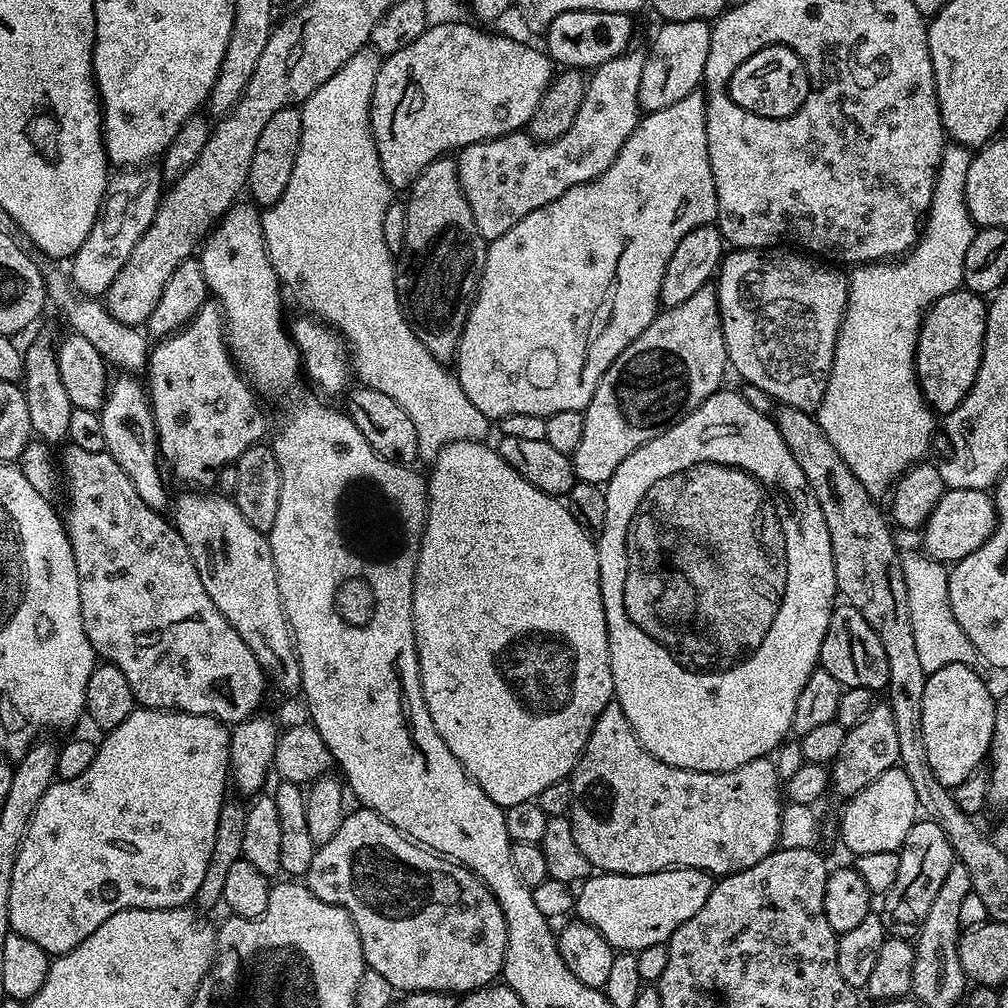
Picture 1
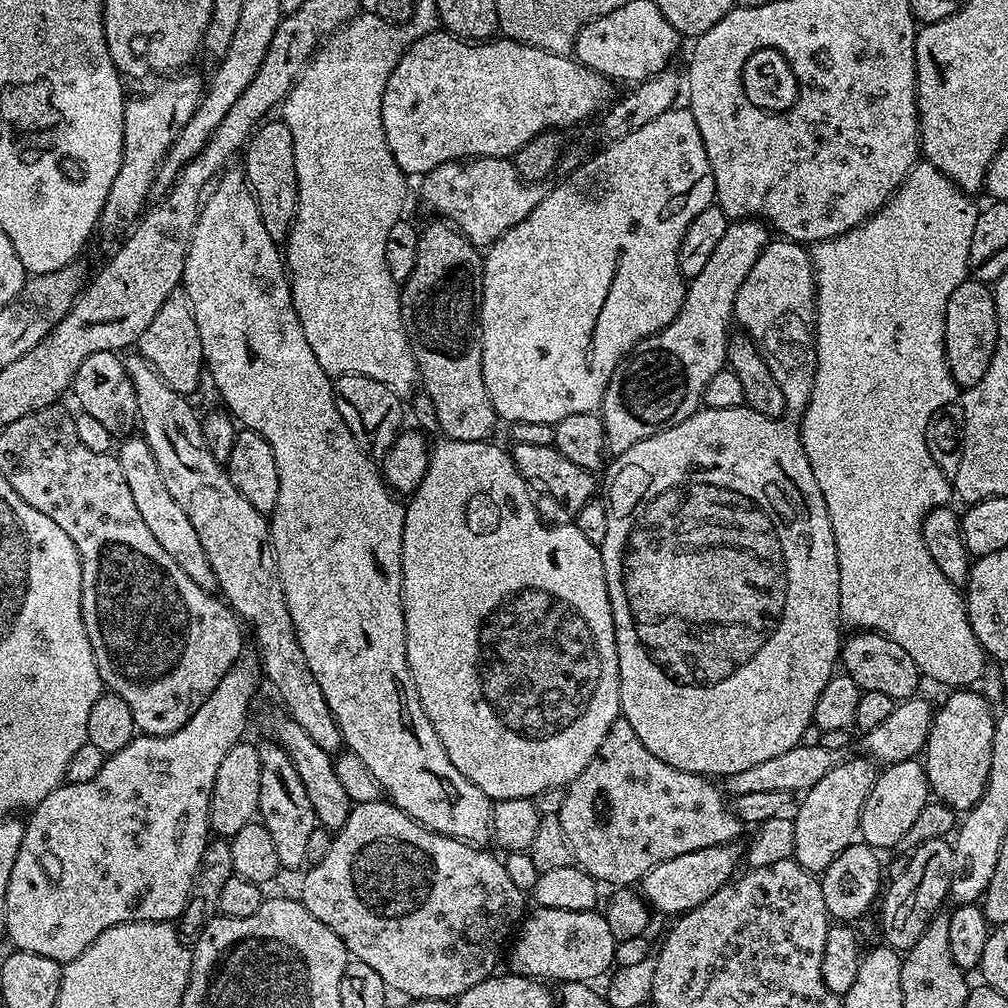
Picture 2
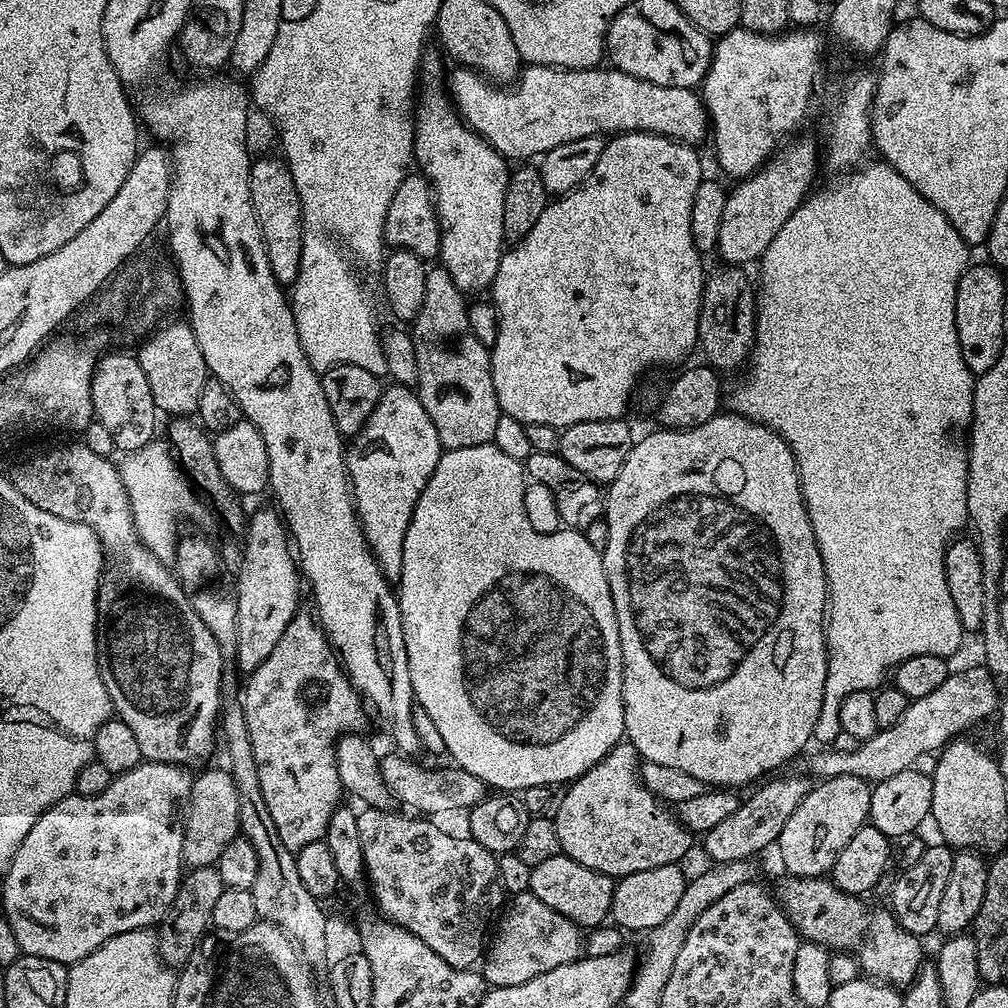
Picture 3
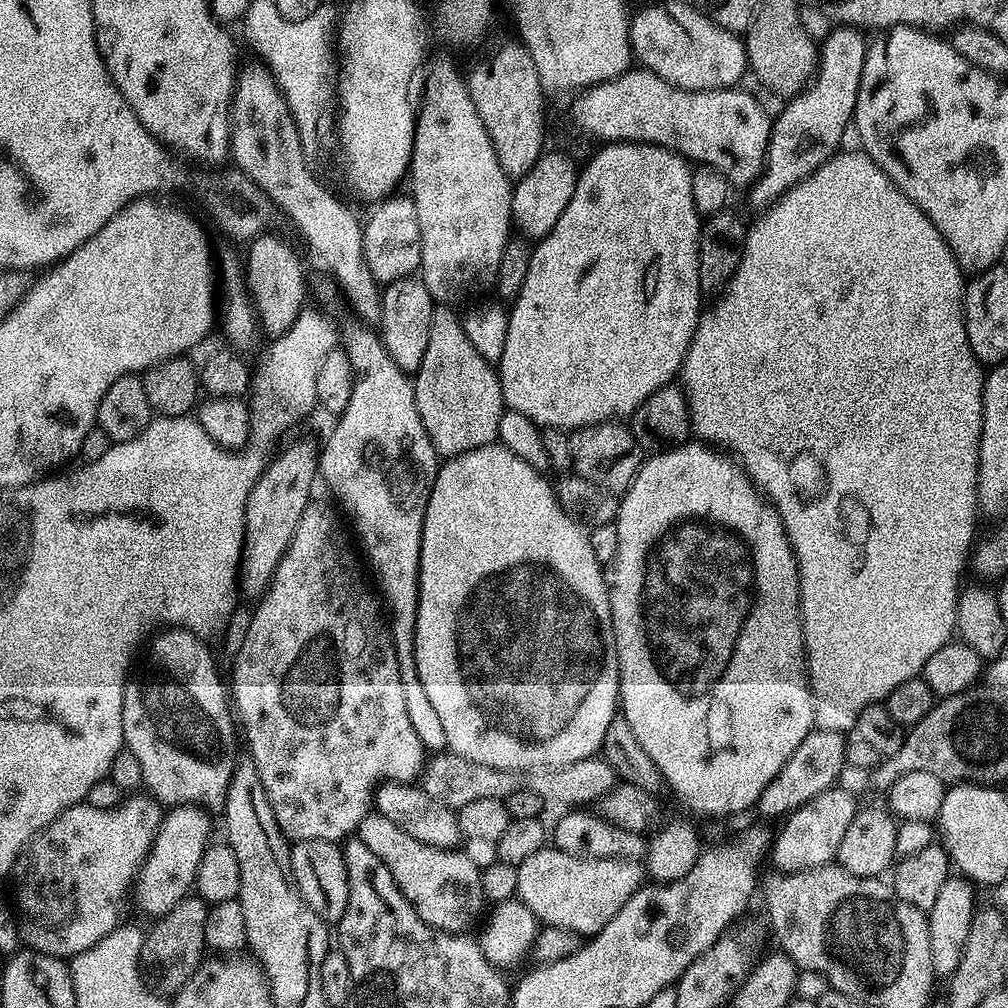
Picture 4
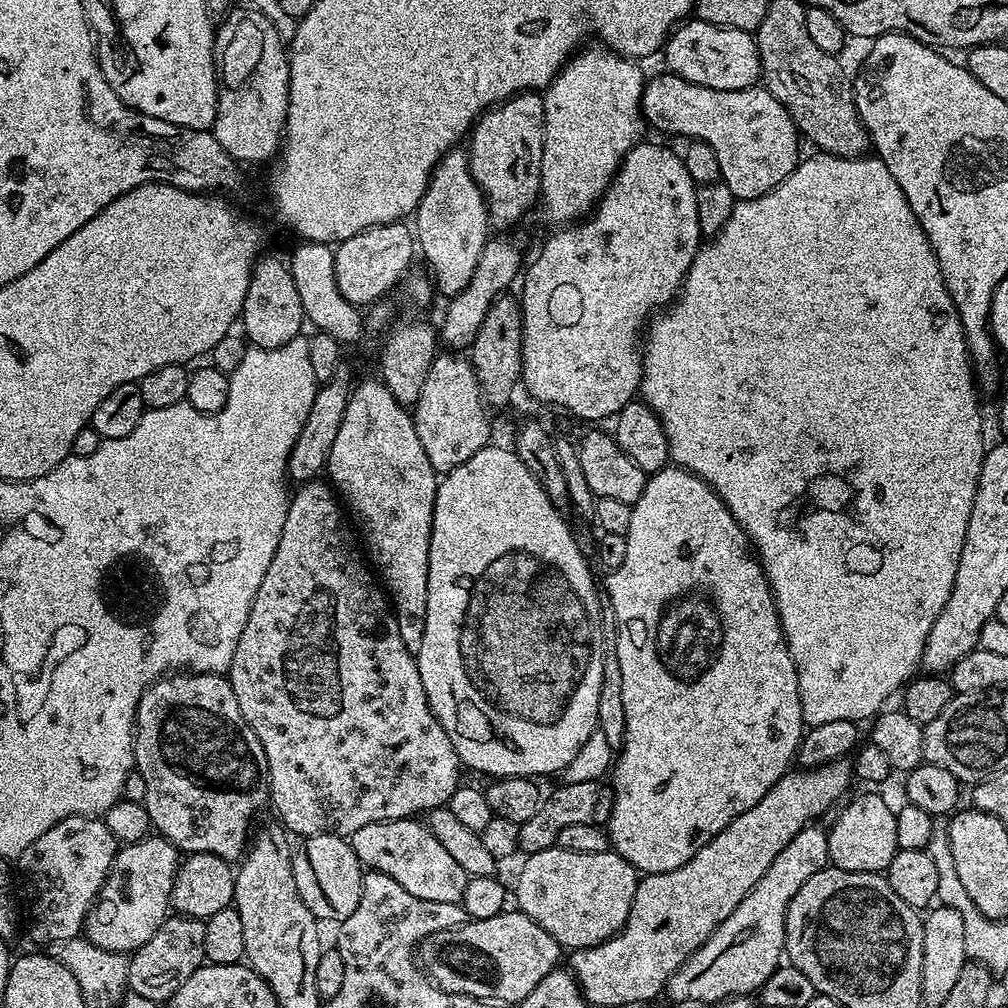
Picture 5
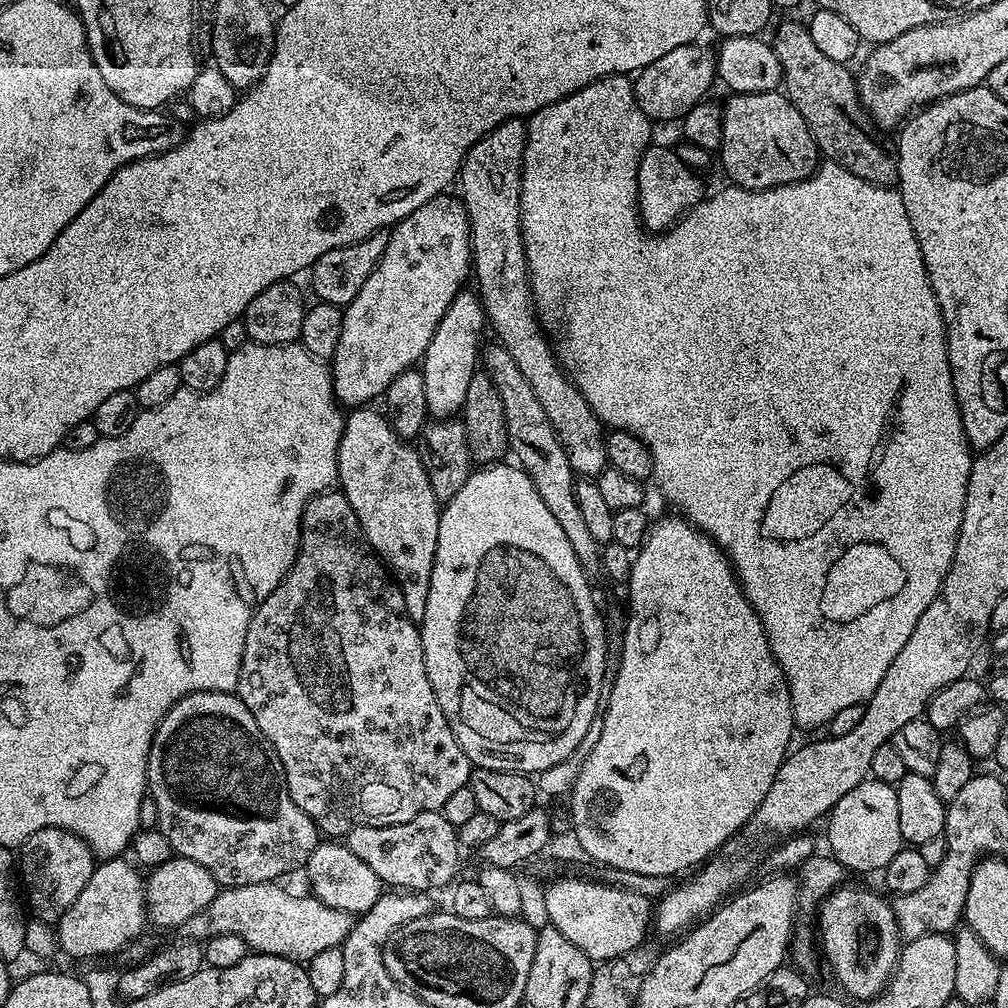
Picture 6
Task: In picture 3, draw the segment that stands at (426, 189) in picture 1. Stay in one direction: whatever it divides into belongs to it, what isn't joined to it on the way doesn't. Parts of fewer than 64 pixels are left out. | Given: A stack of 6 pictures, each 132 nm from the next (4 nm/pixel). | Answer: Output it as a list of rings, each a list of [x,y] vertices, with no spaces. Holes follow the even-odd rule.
[[[443,266],[429,267],[426,298],[422,298],[422,306],[410,324],[414,352],[417,354],[417,383],[414,388],[422,406],[426,406],[426,414],[430,414],[430,422],[434,422],[434,430],[438,430],[440,447],[444,450],[475,450],[483,444],[493,443],[501,416],[498,394],[494,390],[490,348],[471,332],[472,320],[468,317],[468,304],[464,300],[467,300],[465,293],[454,286],[454,278],[450,278]]]

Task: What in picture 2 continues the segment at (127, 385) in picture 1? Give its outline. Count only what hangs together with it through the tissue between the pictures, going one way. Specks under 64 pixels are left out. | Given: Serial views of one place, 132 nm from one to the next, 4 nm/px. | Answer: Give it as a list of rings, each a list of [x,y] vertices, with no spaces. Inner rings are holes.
[[[132,434],[121,439],[118,444],[118,459],[122,466],[122,475],[126,477],[126,486],[130,486],[130,494],[134,498],[134,506],[138,506],[138,514],[142,514],[142,522],[150,529],[150,534],[158,538],[158,546],[178,562],[178,566],[192,581],[198,582],[206,591],[217,591],[214,570],[210,566],[210,560],[206,558],[206,550],[202,550],[202,542],[198,542],[198,533],[190,518],[174,502],[170,490],[166,490],[166,482],[162,482],[162,474],[158,471],[158,462],[154,462],[154,454],[150,446],[144,441],[143,435]]]

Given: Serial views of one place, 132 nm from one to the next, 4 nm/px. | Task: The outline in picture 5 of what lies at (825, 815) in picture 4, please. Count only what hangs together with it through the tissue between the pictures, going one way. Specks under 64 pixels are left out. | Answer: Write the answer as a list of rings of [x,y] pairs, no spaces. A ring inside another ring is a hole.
[[[820,826],[804,828],[798,834],[794,834],[794,838],[790,838],[790,842],[786,842],[786,847],[778,853],[778,858],[774,858],[774,862],[770,862],[770,870],[766,870],[766,874],[762,874],[762,878],[758,878],[754,890],[750,890],[750,894],[746,894],[746,898],[742,898],[742,902],[734,910],[734,914],[730,914],[730,918],[726,918],[726,922],[722,922],[722,926],[718,926],[718,930],[714,930],[714,934],[710,934],[710,938],[705,944],[694,954],[690,954],[688,961],[668,979],[666,996],[677,1000],[680,1004],[692,1003],[707,1006],[710,1002],[718,1002],[731,996],[759,993],[766,978],[770,978],[770,974],[774,974],[774,970],[781,967],[782,957],[785,955],[784,931],[786,930],[786,912],[787,907],[790,906],[790,900],[809,881],[812,874],[817,874],[823,868],[829,867],[828,834],[823,827],[821,829],[816,827]]]

